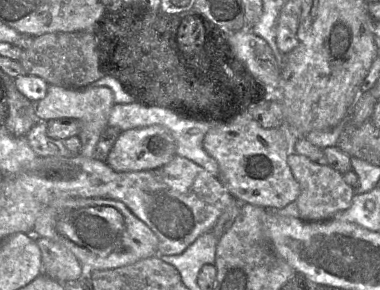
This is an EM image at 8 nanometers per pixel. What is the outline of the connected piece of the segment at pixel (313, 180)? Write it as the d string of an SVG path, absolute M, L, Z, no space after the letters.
M291 151L288 155L287 162L293 177L300 186L300 194L295 200L300 219L304 221L325 221L351 206L352 199L356 195L355 190L344 181L341 173L328 165L316 164L294 151Z

